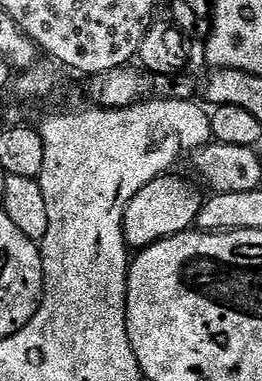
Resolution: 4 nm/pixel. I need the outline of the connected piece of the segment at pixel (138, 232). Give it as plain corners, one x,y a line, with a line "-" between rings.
175,174
158,176
124,210
124,238
131,249
141,250
152,246
158,240
191,231
195,227
202,209
203,193
200,194
186,180

